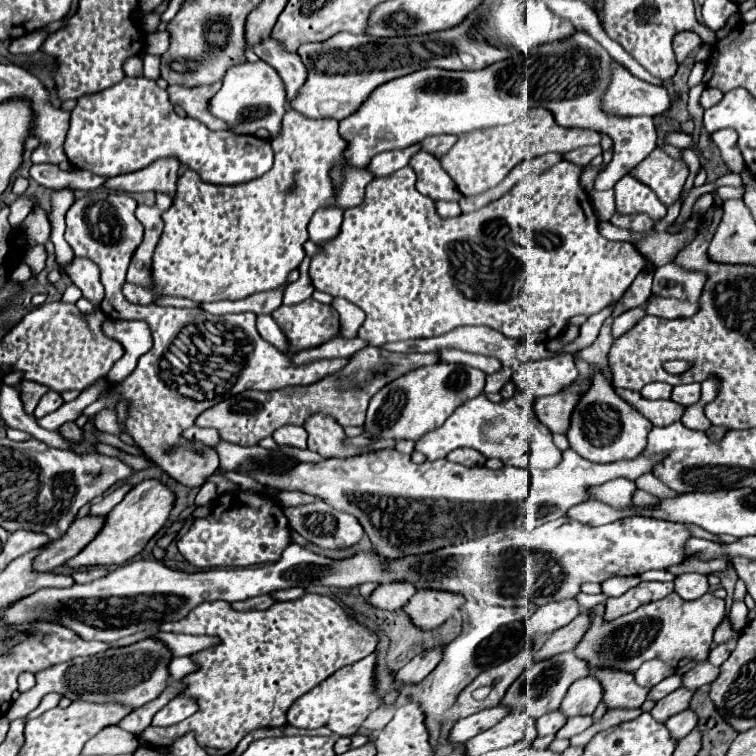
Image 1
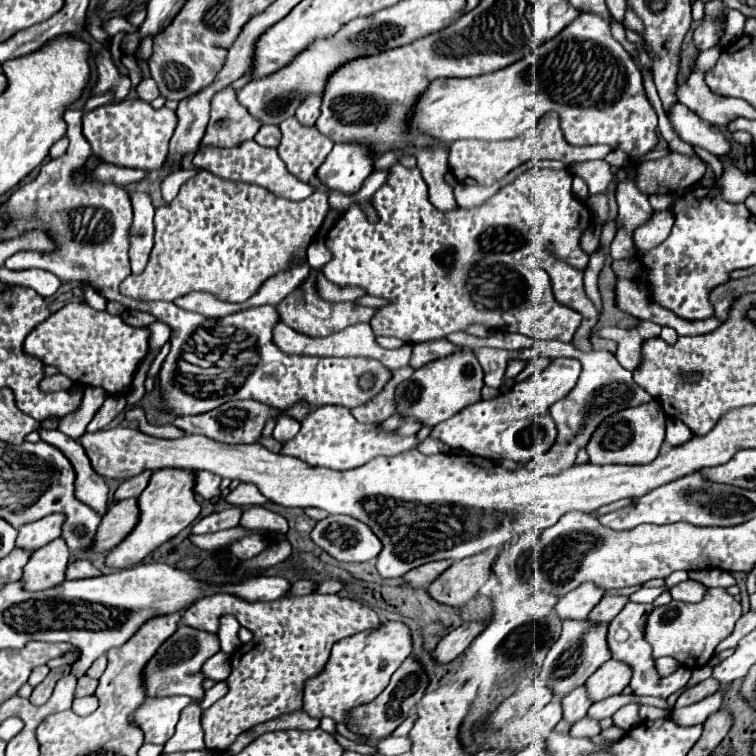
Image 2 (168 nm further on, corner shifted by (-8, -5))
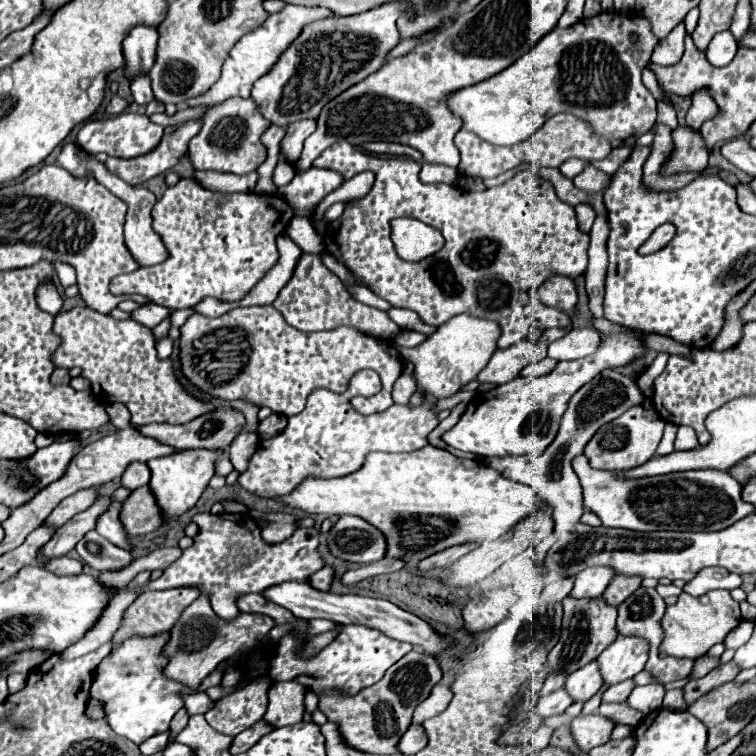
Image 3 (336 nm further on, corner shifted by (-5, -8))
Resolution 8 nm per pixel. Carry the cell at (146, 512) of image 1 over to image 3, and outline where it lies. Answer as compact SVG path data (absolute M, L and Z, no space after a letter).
M188 450L188 452L178 452L174 456L148 462L152 470L152 478L148 486L156 498L156 504L160 506L164 524L178 520L178 516L182 516L184 512L196 506L200 494L206 490L210 478L214 476L214 462L218 460L220 454L222 450Z

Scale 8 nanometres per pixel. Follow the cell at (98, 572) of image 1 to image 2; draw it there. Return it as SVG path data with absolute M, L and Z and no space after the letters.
M77 559L69 563L65 571L65 579L85 579L85 577L97 577L97 575L101 575L101 571L87 559Z

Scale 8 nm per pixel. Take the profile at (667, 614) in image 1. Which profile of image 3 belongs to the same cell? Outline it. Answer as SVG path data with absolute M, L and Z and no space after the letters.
M712 590L704 596L690 596L682 592L678 596L678 602L674 606L666 608L666 614L660 620L660 626L664 630L664 638L660 644L660 654L676 656L676 658L690 658L698 660L702 658L714 644L724 642L726 634L734 630L742 622L738 602L732 600L730 592L726 590Z

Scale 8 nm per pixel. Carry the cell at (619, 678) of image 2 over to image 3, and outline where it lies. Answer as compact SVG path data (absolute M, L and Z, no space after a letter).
M618 636L610 648L598 656L598 666L602 682L614 686L618 682L634 678L648 660L648 644L642 638L624 638Z

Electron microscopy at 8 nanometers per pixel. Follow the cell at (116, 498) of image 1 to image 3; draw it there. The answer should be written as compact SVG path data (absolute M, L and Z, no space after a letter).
M130 464L122 476L122 486L128 490L136 490L150 482L150 468L146 464Z

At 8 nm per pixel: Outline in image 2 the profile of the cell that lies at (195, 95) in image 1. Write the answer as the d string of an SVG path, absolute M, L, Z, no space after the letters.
M227 87L211 101L211 119L201 145L241 145L241 141L253 139L259 127L261 123L239 105L237 93Z

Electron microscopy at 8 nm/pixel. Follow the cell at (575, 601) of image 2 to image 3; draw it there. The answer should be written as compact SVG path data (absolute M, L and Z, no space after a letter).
M586 568L582 570L576 580L574 588L570 592L572 598L598 598L614 578L614 572L610 568Z

